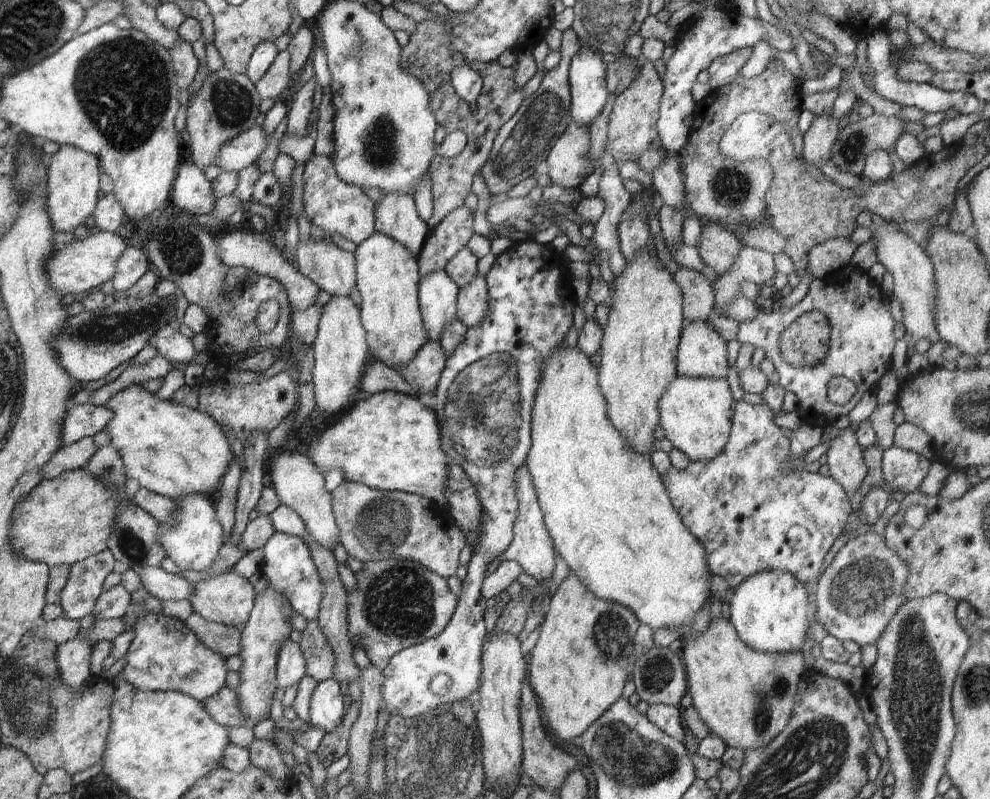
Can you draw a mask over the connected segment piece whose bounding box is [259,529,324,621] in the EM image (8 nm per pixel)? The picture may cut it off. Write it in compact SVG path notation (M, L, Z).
M277 529L262 547L262 552L264 556L259 570L266 575L271 587L285 595L291 608L307 621L318 620L324 587L307 544L298 536L282 533Z

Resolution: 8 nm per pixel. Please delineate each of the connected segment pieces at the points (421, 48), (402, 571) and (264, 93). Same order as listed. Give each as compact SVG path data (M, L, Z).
M441 17L434 23L426 21L417 24L415 32L409 36L409 42L402 48L399 57L401 67L419 79L430 95L429 107L437 122L435 145L440 147L445 136L454 130L462 130L467 136L467 144L460 154L452 158L436 155L431 160L428 171L432 176L433 213L427 221L430 230L433 230L447 214L464 205L464 199L472 192L474 176L479 175L481 166L487 161L497 132L518 109L522 109L524 100L522 89L515 85L515 70L512 67L501 66L497 60L491 63L468 62L467 65L482 78L483 87L474 108L462 100L452 86L451 72L462 66L466 60L462 54L449 50L449 35L443 28L444 21Z
M388 557L384 560L363 563L361 570L354 572L357 580L356 588L347 591L348 634L353 642L353 648L355 645L362 647L371 664L384 671L397 652L435 637L446 628L454 614L457 596L450 591L447 579L417 562Z
M287 50L278 53L272 66L268 68L266 74L255 84L256 90L263 99L278 98L288 86L291 86L291 76L289 75L291 56Z

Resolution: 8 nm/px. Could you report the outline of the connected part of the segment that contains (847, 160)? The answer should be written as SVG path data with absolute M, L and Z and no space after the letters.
M874 113L869 117L862 117L855 123L850 123L841 132L838 133L830 151L830 159L834 166L842 172L850 172L860 177L863 174L865 158L875 150L887 150L895 145L896 139L903 133L904 121L898 116L892 115L886 117Z

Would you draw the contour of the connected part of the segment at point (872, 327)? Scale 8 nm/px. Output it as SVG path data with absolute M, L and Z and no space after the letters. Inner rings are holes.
M852 268L852 284L836 280L835 286L830 278L812 278L807 294L796 306L783 314L779 309L774 309L769 314L760 310L754 321L739 324L737 340L742 345L749 344L764 350L765 356L778 371L779 385L798 397L797 410L801 421L826 430L840 416L848 415L862 394L872 390L872 386L880 379L890 376L896 365L894 356L891 355L897 341L893 335L895 321L888 305L891 298L883 293L881 287L858 268ZM810 311L818 311L827 316L831 328L829 347L821 363L795 367L783 359L783 354L775 343L775 335L782 333L799 316ZM833 376L844 376L857 386L856 394L845 405L834 404L828 398L828 383Z

